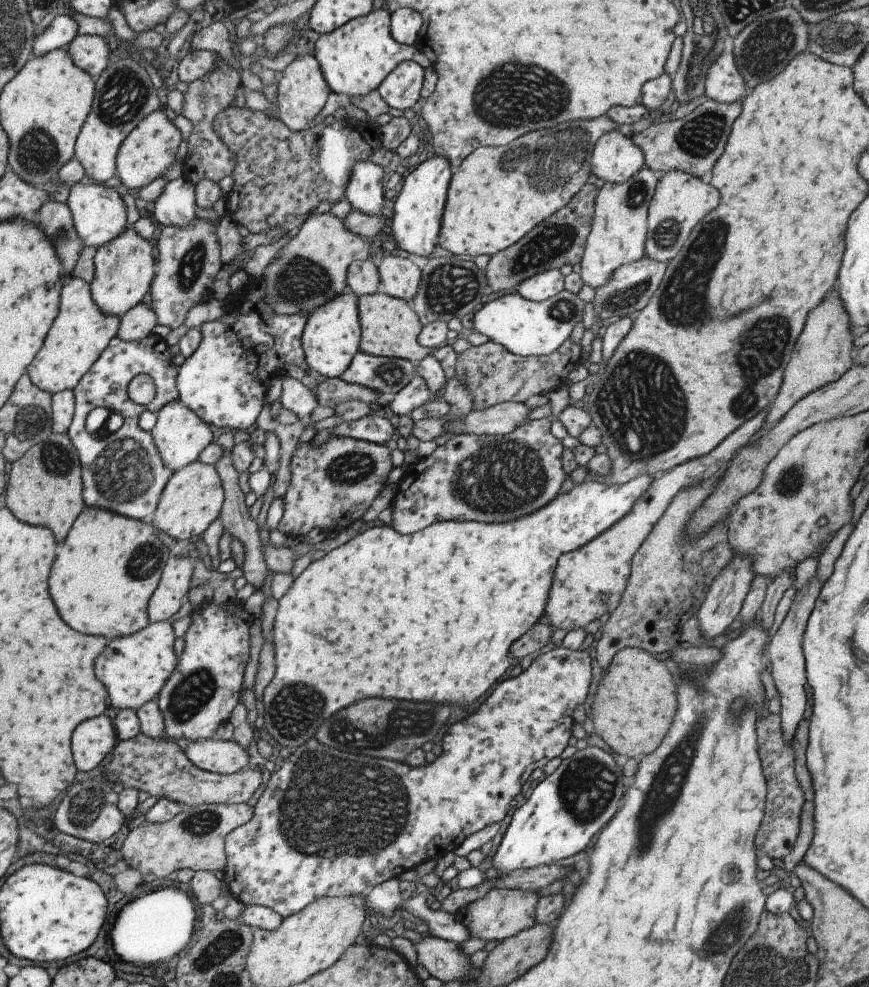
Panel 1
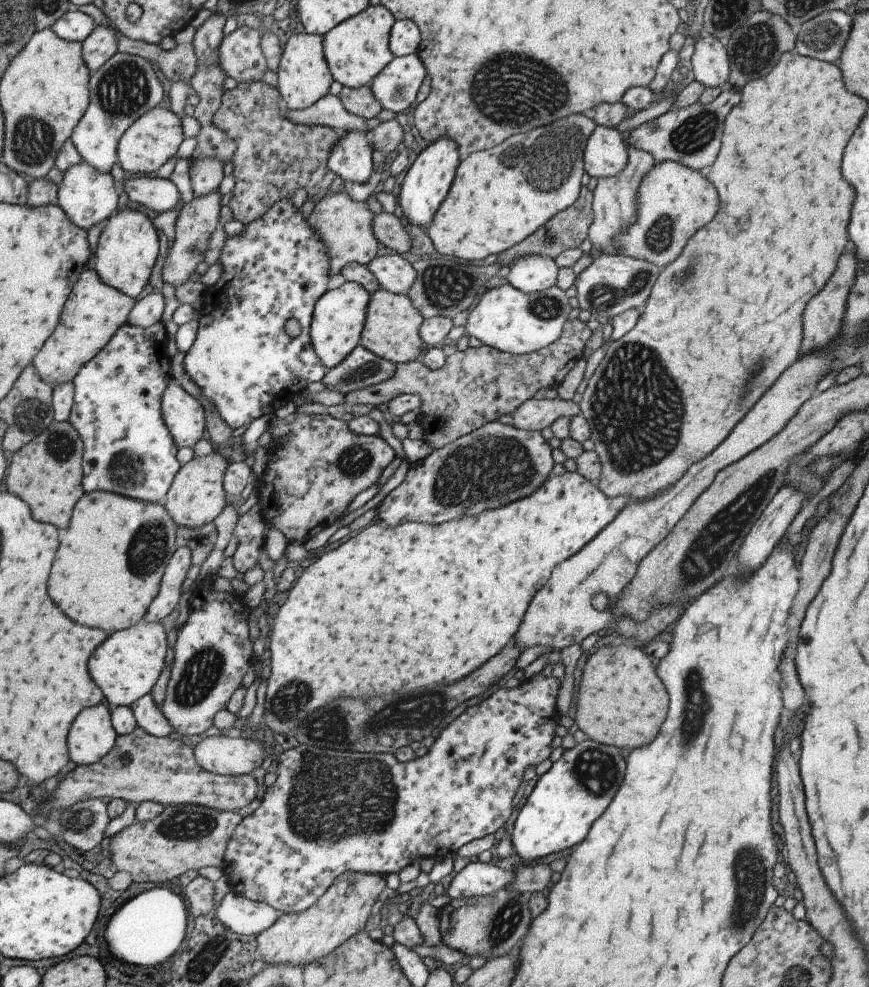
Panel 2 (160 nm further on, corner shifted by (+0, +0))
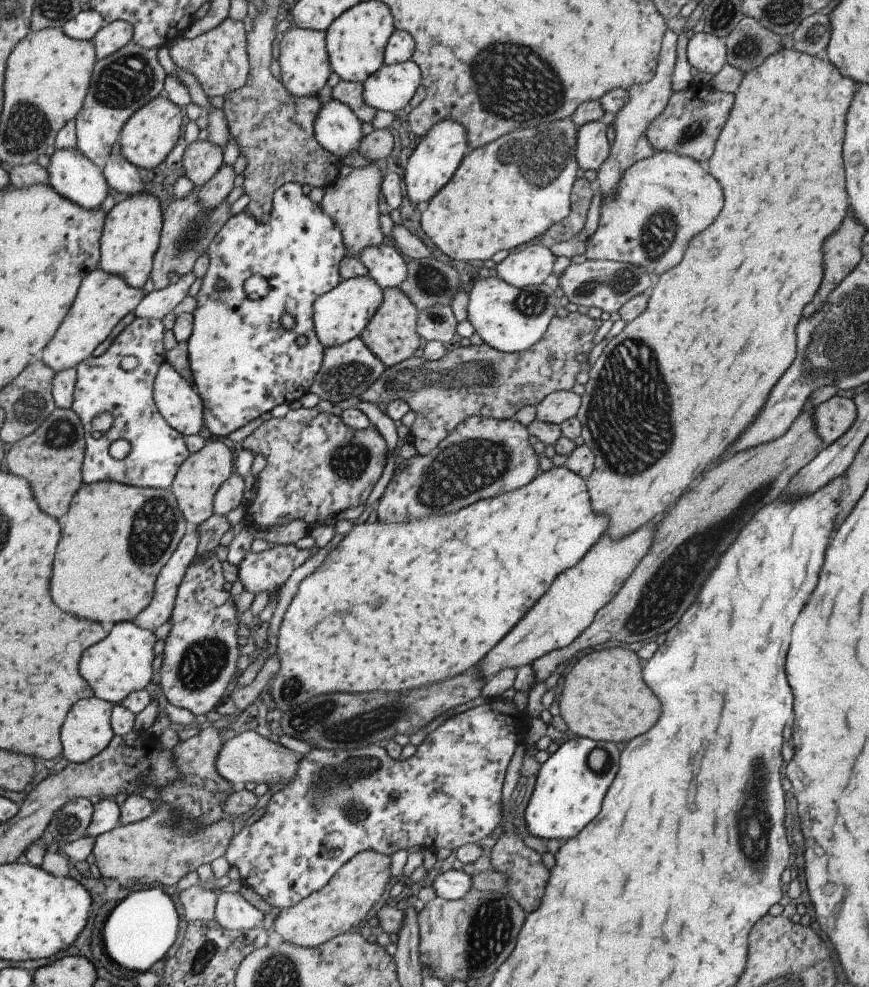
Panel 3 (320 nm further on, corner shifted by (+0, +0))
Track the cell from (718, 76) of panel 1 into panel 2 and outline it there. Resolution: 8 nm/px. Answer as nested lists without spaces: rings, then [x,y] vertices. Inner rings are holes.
[[[701,35],[693,45],[690,57],[691,79],[703,84],[704,88],[721,87],[727,84],[729,63],[724,41],[711,35]]]

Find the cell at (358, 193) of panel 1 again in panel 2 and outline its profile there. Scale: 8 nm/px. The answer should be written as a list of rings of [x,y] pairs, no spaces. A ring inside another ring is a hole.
[[[348,130],[332,144],[327,166],[341,180],[364,184],[371,174],[372,149],[363,131]]]

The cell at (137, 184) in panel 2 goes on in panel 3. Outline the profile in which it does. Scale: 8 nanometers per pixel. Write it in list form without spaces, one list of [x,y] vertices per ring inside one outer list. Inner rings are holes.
[[[120,153],[109,154],[101,166],[105,182],[116,193],[135,196],[146,192],[146,174],[130,164]]]

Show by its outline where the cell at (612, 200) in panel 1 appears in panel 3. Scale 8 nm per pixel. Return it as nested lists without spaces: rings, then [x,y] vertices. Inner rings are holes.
[[[666,30],[661,40],[660,52],[657,60],[657,66],[655,68],[655,74],[653,78],[643,84],[633,84],[631,88],[627,88],[627,104],[623,104],[613,116],[613,132],[615,133],[615,140],[610,147],[610,153],[605,162],[599,166],[597,176],[595,177],[599,184],[600,202],[603,202],[617,186],[619,178],[623,176],[623,172],[627,168],[631,167],[631,164],[639,162],[639,160],[645,160],[649,156],[653,156],[654,149],[645,140],[645,130],[647,130],[647,124],[663,112],[663,108],[667,106],[671,94],[671,74],[673,74],[673,68],[676,62],[676,46],[677,38],[675,32]]]

